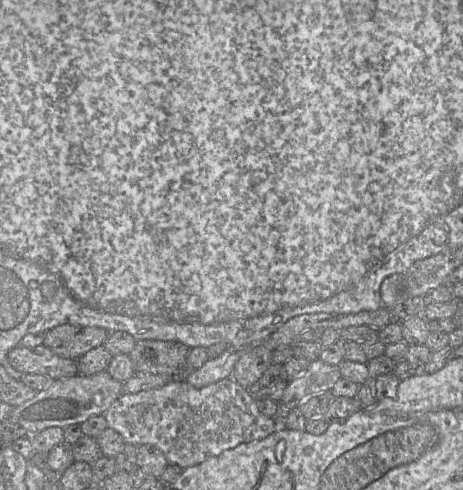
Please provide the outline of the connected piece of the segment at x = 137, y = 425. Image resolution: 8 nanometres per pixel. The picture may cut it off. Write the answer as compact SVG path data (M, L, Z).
M225 378L203 388L195 388L183 379L137 393L122 393L103 413L107 426L117 431L126 443L152 445L162 451L169 464L189 468L239 445L264 439L278 426L272 417L263 415L254 395L232 378Z

